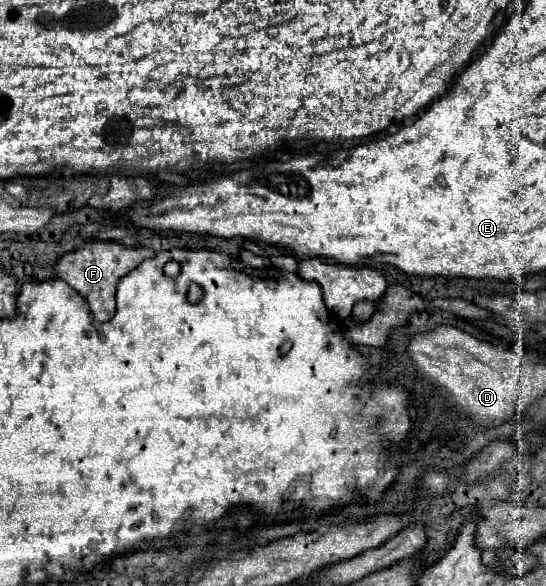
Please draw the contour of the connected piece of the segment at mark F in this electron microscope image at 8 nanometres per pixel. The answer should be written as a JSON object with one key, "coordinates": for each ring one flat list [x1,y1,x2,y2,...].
{"coordinates":[[88,239,82,247,62,255,60,261,54,265,54,273,88,301,90,311,98,321,108,321,114,315,114,295,118,281,126,273,130,273,136,265,140,265,144,259,152,259,152,257,154,251,146,247,124,247,116,241]]}

